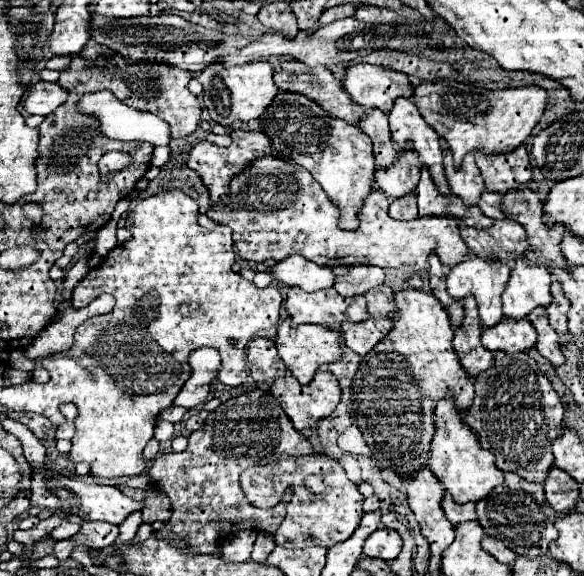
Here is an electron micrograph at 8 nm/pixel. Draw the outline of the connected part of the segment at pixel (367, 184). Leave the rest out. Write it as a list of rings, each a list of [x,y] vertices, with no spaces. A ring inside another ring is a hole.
[[[279,92],[273,104],[261,118],[261,128],[273,142],[273,148],[303,166],[323,186],[329,200],[341,210],[339,228],[355,230],[359,226],[359,208],[373,190],[375,180],[375,158],[371,140],[361,132],[359,126],[349,126],[343,120],[331,118],[313,100],[301,94]]]

